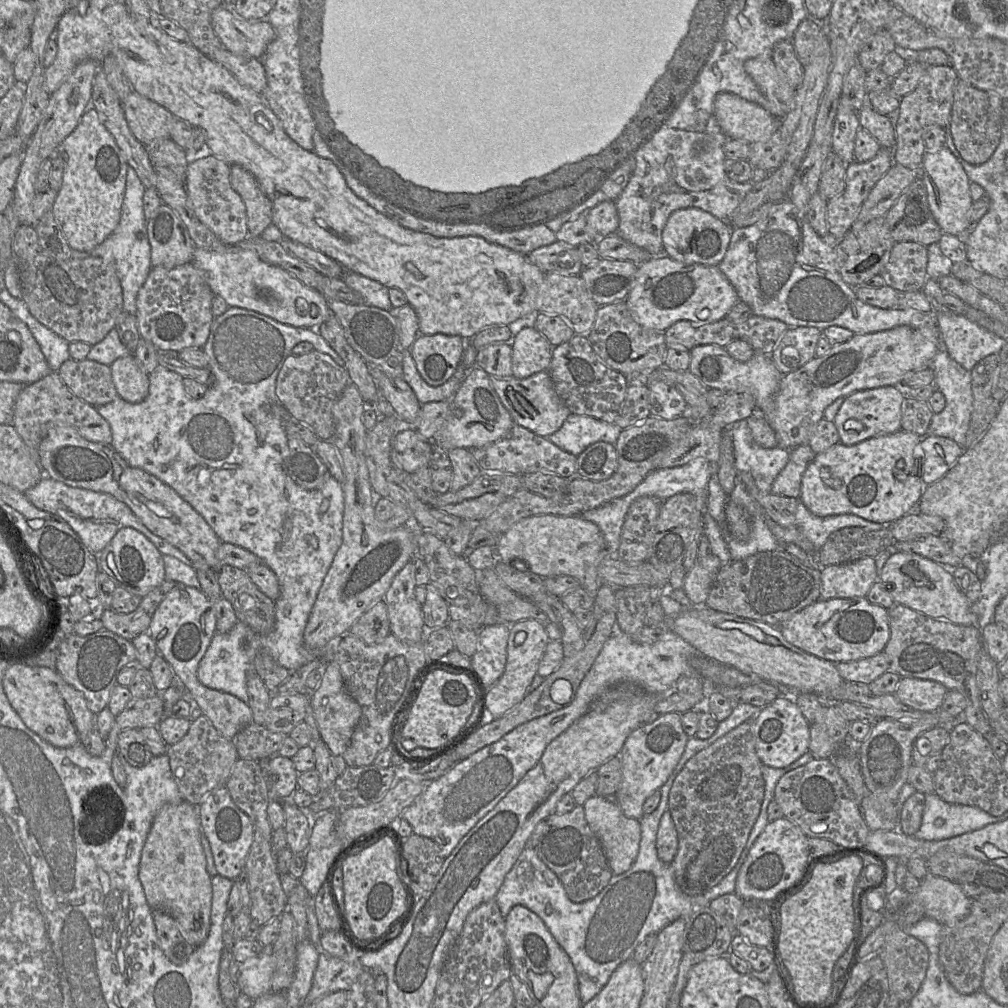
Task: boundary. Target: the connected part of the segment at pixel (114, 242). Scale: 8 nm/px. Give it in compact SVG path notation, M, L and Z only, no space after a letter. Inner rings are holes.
M128 165L126 189L118 226L109 237L92 251L81 252L72 249L73 259L84 259L94 256L103 259L104 262L113 266L123 291L123 310L132 315L136 315L138 292L145 283L152 268L151 247L147 233L147 219L143 211L143 196L145 190L146 188L140 181L135 170Z

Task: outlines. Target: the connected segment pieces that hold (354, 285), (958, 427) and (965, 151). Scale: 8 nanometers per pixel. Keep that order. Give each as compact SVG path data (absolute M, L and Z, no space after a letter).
M346 272L343 280L348 287L358 292L363 304L383 310L391 310L389 288L355 272Z
M941 344L939 345L937 353L931 360L929 367L934 373L934 388L942 392L945 397L945 407L940 413L933 414L927 435L950 438L963 446L964 449L968 428L963 421L966 410L970 410L971 402L973 402L971 373L953 360L947 353L945 347Z
M958 79L949 127L953 142L965 161L980 165L991 158L1001 139L1004 106L1005 101L997 93L980 90Z

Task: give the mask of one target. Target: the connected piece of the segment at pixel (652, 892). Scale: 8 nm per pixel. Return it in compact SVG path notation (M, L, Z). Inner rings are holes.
M807 751L800 758L785 768L772 768L764 764L761 766L762 776L765 781L765 791L759 816L752 827L746 845L736 865L717 885L712 887L704 894L689 896L683 893L676 884L671 864L661 861L657 854L656 839L660 820L664 812L668 810L669 793L677 775L679 774L671 773L668 780L660 788L661 799L658 807L650 814L644 814L640 820L641 839L639 852L632 867L627 872L618 876L613 875L608 885L595 898L582 903L574 903L567 897L564 886L559 878L540 860L536 850L533 848L525 848L510 872L506 875L502 886L496 894L495 900L502 917L505 919L515 905L522 905L535 913L543 921L553 938L569 956L578 979L579 998L582 1005L585 1005L600 993L600 991L608 983L613 972L623 962L632 957L635 948L644 940L646 936L652 933L658 933L660 930L678 918L690 916L695 910L709 906L713 899L721 895L735 892L738 873L755 840L768 824L767 809L770 801L773 799L778 780L787 772L805 765L812 759L814 759L812 754Z

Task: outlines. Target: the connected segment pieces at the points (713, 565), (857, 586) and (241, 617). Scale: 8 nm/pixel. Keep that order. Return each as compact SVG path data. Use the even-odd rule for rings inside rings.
M709 554L697 560L691 570L686 572L682 590L689 598L692 606L705 606L712 583L722 566L719 558Z
M859 560L821 567L821 600L865 597L877 581L875 560Z
M222 564L218 569L218 581L222 596L232 604L238 621L260 634L272 631L275 601L252 582L245 570Z

